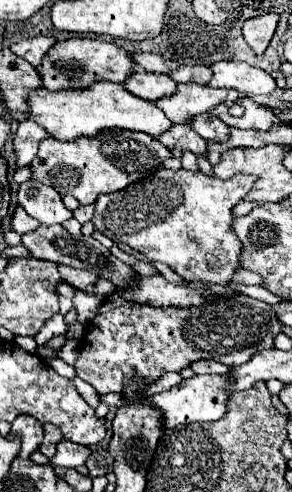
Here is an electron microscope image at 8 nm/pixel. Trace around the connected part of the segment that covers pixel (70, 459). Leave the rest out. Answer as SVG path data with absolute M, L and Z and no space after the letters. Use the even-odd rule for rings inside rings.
M61 441L61 445L57 445L55 457L51 459L51 465L53 467L83 467L89 455L91 455L91 449L85 445Z

